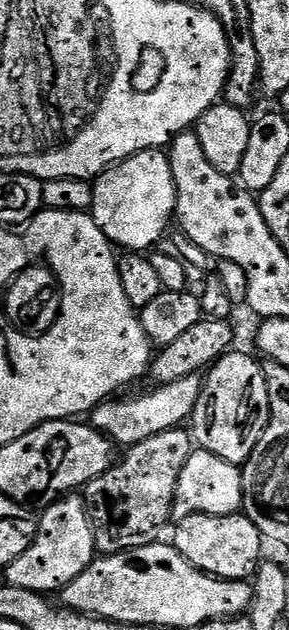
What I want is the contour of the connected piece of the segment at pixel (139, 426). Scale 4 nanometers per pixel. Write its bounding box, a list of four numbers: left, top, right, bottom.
[91,374,202,446]

